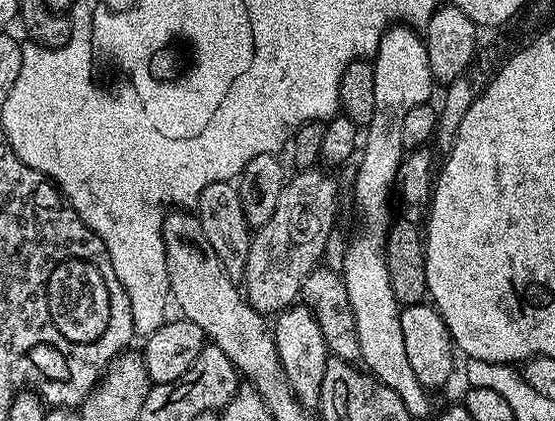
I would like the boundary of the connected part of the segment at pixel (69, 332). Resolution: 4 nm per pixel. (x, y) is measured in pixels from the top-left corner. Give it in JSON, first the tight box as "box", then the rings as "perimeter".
{"box":[47,257,111,344],"perimeter":[[[73,257],[58,263],[49,275],[47,301],[49,316],[56,329],[73,344],[88,344],[100,337],[108,327],[111,302],[105,288],[102,270],[84,257]]]}

